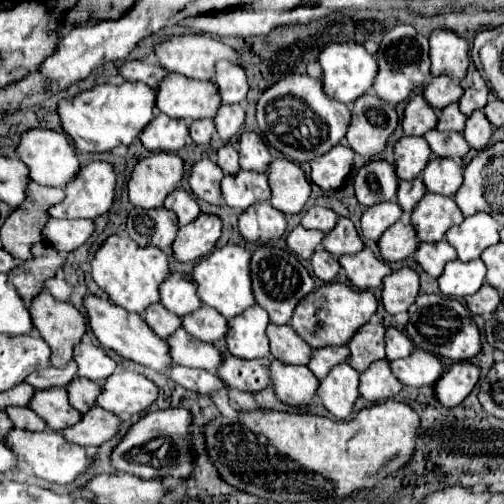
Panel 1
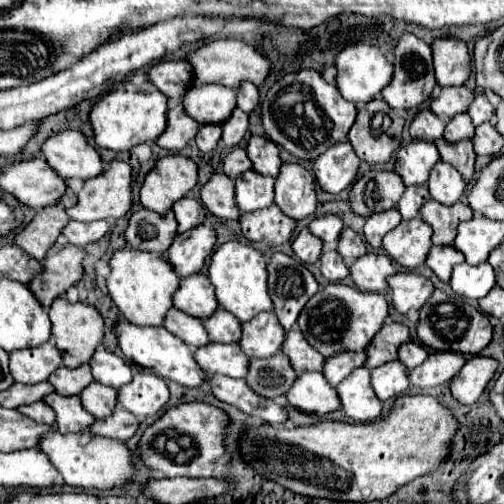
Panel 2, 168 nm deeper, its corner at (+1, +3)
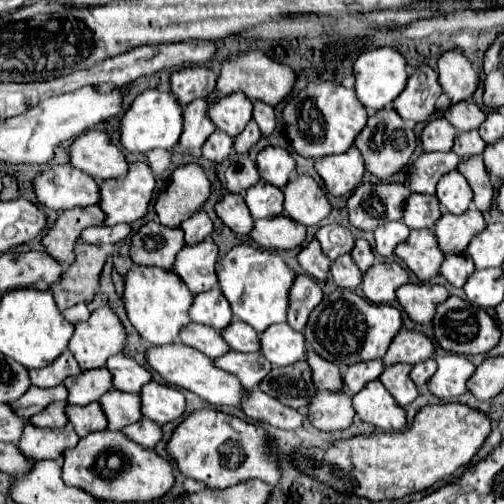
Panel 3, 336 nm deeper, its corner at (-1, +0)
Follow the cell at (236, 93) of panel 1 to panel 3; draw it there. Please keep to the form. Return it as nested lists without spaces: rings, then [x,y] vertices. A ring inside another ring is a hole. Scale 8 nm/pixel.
[[[253,102],[253,120],[259,124],[263,136],[271,136],[275,126],[277,126],[277,118],[275,118],[275,108],[269,104],[261,104],[261,102]]]

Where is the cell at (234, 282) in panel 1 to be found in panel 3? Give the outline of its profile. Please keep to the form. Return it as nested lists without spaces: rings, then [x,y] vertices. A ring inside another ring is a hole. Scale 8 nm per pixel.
[[[249,244],[233,246],[227,256],[217,266],[219,286],[229,300],[233,314],[251,324],[259,334],[265,332],[271,324],[287,320],[289,308],[289,290],[295,282],[295,272],[287,266],[287,262],[269,250],[255,248]]]

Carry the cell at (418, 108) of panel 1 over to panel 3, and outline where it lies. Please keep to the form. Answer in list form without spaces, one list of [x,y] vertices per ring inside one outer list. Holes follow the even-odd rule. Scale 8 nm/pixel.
[[[435,118],[423,130],[423,136],[421,136],[423,150],[425,152],[449,152],[453,148],[455,136],[457,136],[457,130],[445,118]]]

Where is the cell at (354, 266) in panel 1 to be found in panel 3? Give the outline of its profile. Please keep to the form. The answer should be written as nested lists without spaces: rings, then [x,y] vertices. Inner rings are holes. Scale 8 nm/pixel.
[[[379,262],[373,268],[369,268],[369,274],[363,274],[361,290],[363,290],[365,298],[373,304],[393,304],[395,302],[395,290],[407,282],[409,282],[409,274],[399,262]]]

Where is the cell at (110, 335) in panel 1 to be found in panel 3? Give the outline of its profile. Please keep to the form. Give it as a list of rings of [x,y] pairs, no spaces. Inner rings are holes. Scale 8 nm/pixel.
[[[167,344],[167,346],[161,346],[161,348],[151,346],[147,350],[147,362],[171,386],[191,390],[197,396],[201,396],[205,402],[213,404],[213,406],[233,406],[233,408],[241,408],[241,404],[245,400],[245,392],[247,390],[241,386],[241,382],[237,380],[237,376],[231,376],[229,372],[217,368],[213,364],[213,360],[209,360],[205,354],[201,354],[195,348],[189,348],[185,344]]]

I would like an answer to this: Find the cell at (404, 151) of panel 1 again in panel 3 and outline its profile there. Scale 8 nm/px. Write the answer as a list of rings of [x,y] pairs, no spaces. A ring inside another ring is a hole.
[[[425,152],[415,162],[407,166],[409,172],[409,188],[411,192],[431,190],[427,194],[435,194],[435,186],[441,176],[455,170],[459,158],[453,152]]]

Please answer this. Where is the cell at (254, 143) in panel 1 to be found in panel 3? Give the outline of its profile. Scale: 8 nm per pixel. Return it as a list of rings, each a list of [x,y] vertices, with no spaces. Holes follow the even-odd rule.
[[[267,146],[257,156],[257,168],[265,182],[283,188],[295,170],[295,158],[281,146]]]

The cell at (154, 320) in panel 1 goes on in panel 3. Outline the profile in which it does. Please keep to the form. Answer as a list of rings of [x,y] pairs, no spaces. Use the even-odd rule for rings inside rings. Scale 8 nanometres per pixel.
[[[195,322],[189,324],[189,328],[185,328],[185,332],[181,332],[181,342],[203,352],[211,360],[215,360],[231,350],[229,344],[223,340],[221,332],[217,332],[215,328],[203,326],[203,324],[195,324]]]

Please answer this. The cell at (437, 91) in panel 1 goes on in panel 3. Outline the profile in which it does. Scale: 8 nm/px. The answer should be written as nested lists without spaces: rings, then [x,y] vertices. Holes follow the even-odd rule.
[[[471,98],[461,104],[453,104],[443,116],[457,128],[457,132],[477,130],[485,122],[485,114]]]

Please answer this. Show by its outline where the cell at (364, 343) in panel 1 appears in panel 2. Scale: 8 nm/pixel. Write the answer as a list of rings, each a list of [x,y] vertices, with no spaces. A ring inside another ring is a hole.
[[[385,323],[377,335],[371,339],[371,345],[365,347],[365,367],[373,369],[383,363],[397,359],[397,347],[403,341],[409,341],[409,329],[401,323]]]

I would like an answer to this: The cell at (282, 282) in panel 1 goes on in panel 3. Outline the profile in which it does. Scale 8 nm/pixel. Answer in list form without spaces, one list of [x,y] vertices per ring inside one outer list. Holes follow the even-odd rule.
[[[297,276],[295,284],[291,288],[291,298],[289,298],[291,306],[289,306],[289,314],[287,314],[287,324],[293,330],[303,330],[309,314],[321,302],[321,298],[323,298],[323,292],[313,278]]]

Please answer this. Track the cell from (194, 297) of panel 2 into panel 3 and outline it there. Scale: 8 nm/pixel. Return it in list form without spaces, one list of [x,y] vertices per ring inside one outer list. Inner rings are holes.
[[[219,286],[209,292],[201,292],[201,296],[195,296],[195,302],[189,314],[193,316],[193,322],[211,326],[215,330],[223,330],[233,322],[231,306]]]

